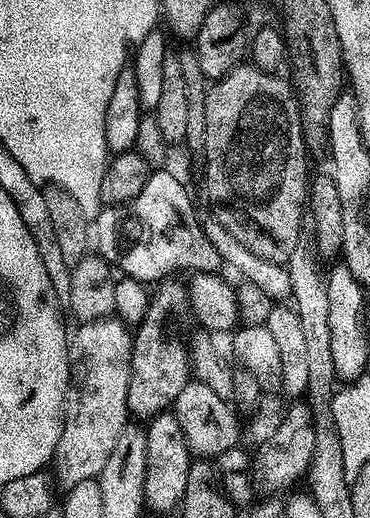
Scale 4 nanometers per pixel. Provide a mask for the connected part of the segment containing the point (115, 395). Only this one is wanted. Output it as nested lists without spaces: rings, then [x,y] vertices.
[[[107,318],[105,320],[88,320],[77,325],[78,329],[73,329],[72,335],[69,337],[70,346],[70,390],[66,397],[66,407],[64,409],[64,419],[62,421],[62,433],[60,434],[60,442],[54,451],[54,459],[52,461],[52,469],[54,468],[54,476],[52,480],[55,485],[60,486],[59,489],[65,490],[72,486],[77,486],[79,482],[92,480],[98,477],[104,470],[104,462],[108,462],[108,454],[112,454],[112,449],[116,447],[116,438],[120,438],[120,434],[126,429],[128,423],[128,413],[126,410],[126,399],[128,398],[128,382],[130,381],[130,363],[132,362],[132,346],[134,345],[134,337],[131,329],[123,324],[117,318]]]

